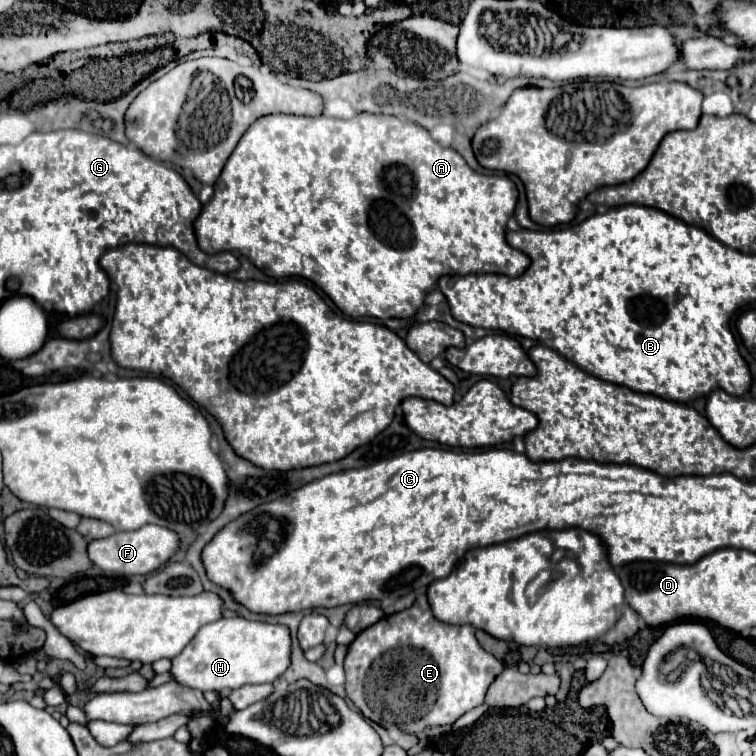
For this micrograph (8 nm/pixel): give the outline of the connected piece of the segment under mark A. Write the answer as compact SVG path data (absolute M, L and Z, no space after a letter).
M271 114L271 116L263 116L263 118L259 118L259 120L255 120L253 124L251 124L251 128L243 134L243 138L239 140L239 144L237 144L237 148L231 152L231 156L229 156L229 160L227 160L227 164L225 164L225 168L223 168L223 172L221 172L221 176L219 176L219 180L215 182L215 194L213 194L213 198L211 198L211 202L209 204L205 204L203 206L203 210L201 210L201 214L199 214L199 218L195 220L195 236L197 236L197 242L199 242L199 248L203 250L203 252L207 252L209 254L209 250L211 250L211 254L217 254L217 252L223 252L223 250L229 250L229 252L241 252L243 256L247 256L261 272L265 272L267 276L271 276L271 278L285 278L285 276L299 276L299 278L307 278L307 280L311 280L317 288L321 288L335 304L337 304L337 308L345 314L345 316L349 316L349 318L367 318L367 316L373 316L373 318L381 318L381 320L385 320L385 318L411 318L411 316L415 316L415 312L421 308L421 306L425 306L425 298L427 298L427 294L431 292L431 290L435 290L435 286L437 286L437 282L439 282L439 278L441 276L455 276L455 274L459 274L459 276L465 276L465 274L479 274L479 272L489 272L489 274L505 274L505 276L521 276L525 270L527 270L527 266L531 264L531 260L529 260L529 256L527 254L523 254L521 250L515 250L515 248L511 248L509 244L507 244L507 240L505 240L505 232L507 232L507 220L513 216L513 212L515 212L515 206L517 206L517 198L519 198L519 192L517 192L517 188L515 188L515 184L513 184L513 180L509 180L507 176L487 176L487 174L479 174L479 172L475 172L473 168L469 168L469 164L465 162L465 158L457 152L457 150L453 150L453 148L443 148L437 140L433 140L431 138L431 134L425 130L425 128L421 128L421 126L417 126L417 124L407 124L407 122L401 122L399 118L395 118L395 116L381 116L381 114L375 114L375 116L371 116L371 114L359 114L357 118L353 118L353 120L339 120L339 118L327 118L327 116L315 116L315 118L311 118L311 116L289 116L289 114Z

